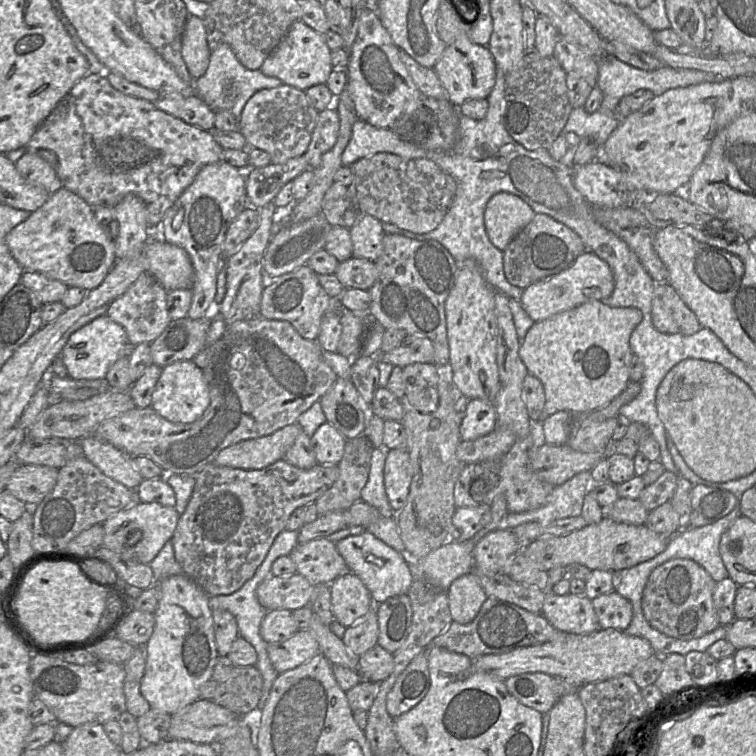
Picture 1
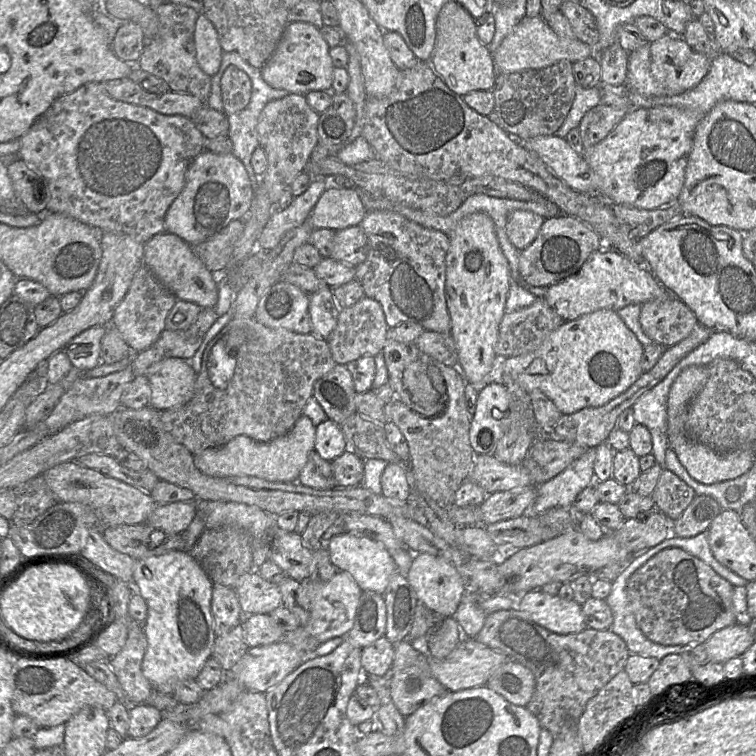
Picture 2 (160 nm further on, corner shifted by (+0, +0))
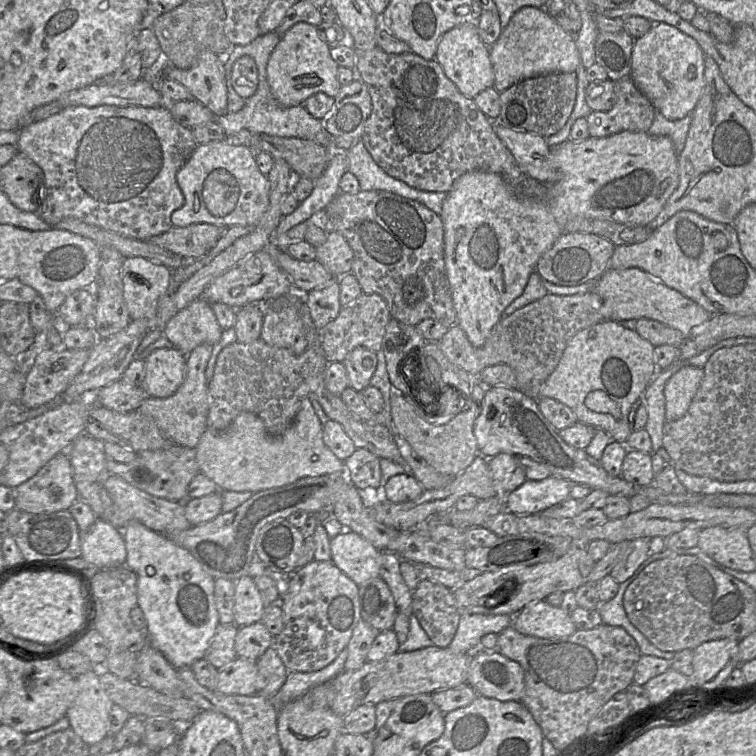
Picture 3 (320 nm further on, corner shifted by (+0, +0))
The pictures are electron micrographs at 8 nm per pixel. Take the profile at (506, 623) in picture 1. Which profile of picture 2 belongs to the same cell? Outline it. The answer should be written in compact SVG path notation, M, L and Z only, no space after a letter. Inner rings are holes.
M518 609L487 613L484 625L474 639L531 670L535 677L535 690L525 707L536 717L540 727L548 730L553 738L576 727L587 702L616 674L624 670L630 655L624 640L610 629L594 630L586 627L579 633L557 634L540 626L526 612Z

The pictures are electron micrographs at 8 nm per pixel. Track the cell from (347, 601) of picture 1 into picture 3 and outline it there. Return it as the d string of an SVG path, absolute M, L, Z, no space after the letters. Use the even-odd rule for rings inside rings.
M312 560L291 574L287 593L280 598L283 610L283 630L274 638L274 647L288 671L315 672L333 662L351 639L361 619L359 586L332 561Z

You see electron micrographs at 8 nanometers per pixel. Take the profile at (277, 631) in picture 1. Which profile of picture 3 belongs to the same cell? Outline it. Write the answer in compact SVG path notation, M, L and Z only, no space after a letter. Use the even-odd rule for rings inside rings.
M261 622L240 626L235 637L237 657L257 660L271 646L274 646L274 636Z

